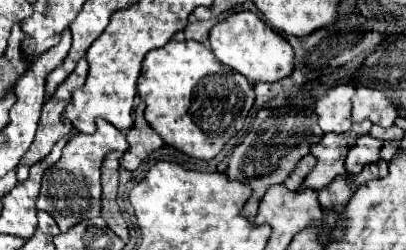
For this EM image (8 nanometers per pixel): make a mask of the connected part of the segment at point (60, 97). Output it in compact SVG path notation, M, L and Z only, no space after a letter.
M81 59L75 67L75 71L57 87L57 91L53 93L53 97L43 105L41 111L41 119L39 119L39 129L35 135L35 141L31 143L31 147L27 149L27 153L23 155L23 159L17 165L17 181L23 183L29 177L29 167L33 163L37 163L39 159L47 157L51 153L51 147L65 137L67 133L71 133L69 125L61 123L61 113L63 109L69 105L71 101L71 93L79 87L85 85L85 77L87 77L87 61Z

